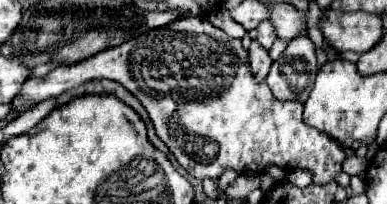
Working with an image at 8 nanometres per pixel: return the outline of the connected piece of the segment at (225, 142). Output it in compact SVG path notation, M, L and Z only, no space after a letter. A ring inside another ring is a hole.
M196 16L196 18L180 18L178 22L172 22L170 26L162 26L158 30L150 30L138 38L132 38L120 46L114 46L114 48L108 48L108 50L102 50L98 52L96 56L84 60L84 62L78 62L78 64L72 64L72 66L56 66L50 74L46 74L44 78L30 78L22 84L22 90L20 94L16 96L16 100L20 102L26 102L30 106L42 102L42 100L48 100L52 96L60 96L62 92L66 90L72 90L76 86L80 86L80 82L86 82L86 80L94 80L94 78L110 78L110 80L116 80L120 82L124 88L128 88L140 102L142 106L148 110L150 114L150 120L154 122L154 128L156 128L156 134L162 138L162 142L170 148L170 152L176 156L176 160L180 162L180 166L190 174L190 176L196 176L196 178L212 178L212 180L218 180L226 170L234 170L238 176L240 174L262 174L266 172L268 168L276 166L280 170L308 170L312 174L312 184L318 184L318 186L324 186L328 182L332 182L336 178L338 172L342 172L342 164L346 160L346 152L342 148L340 142L336 142L334 138L330 138L328 134L322 134L320 130L314 130L310 126L304 126L304 120L302 120L302 104L300 102L278 102L272 94L270 94L270 88L264 84L264 82L256 82L254 74L250 72L250 60L248 60L248 50L242 46L242 40L238 38L230 38L224 30L220 30L218 26L214 26L212 22L208 22L204 16Z

